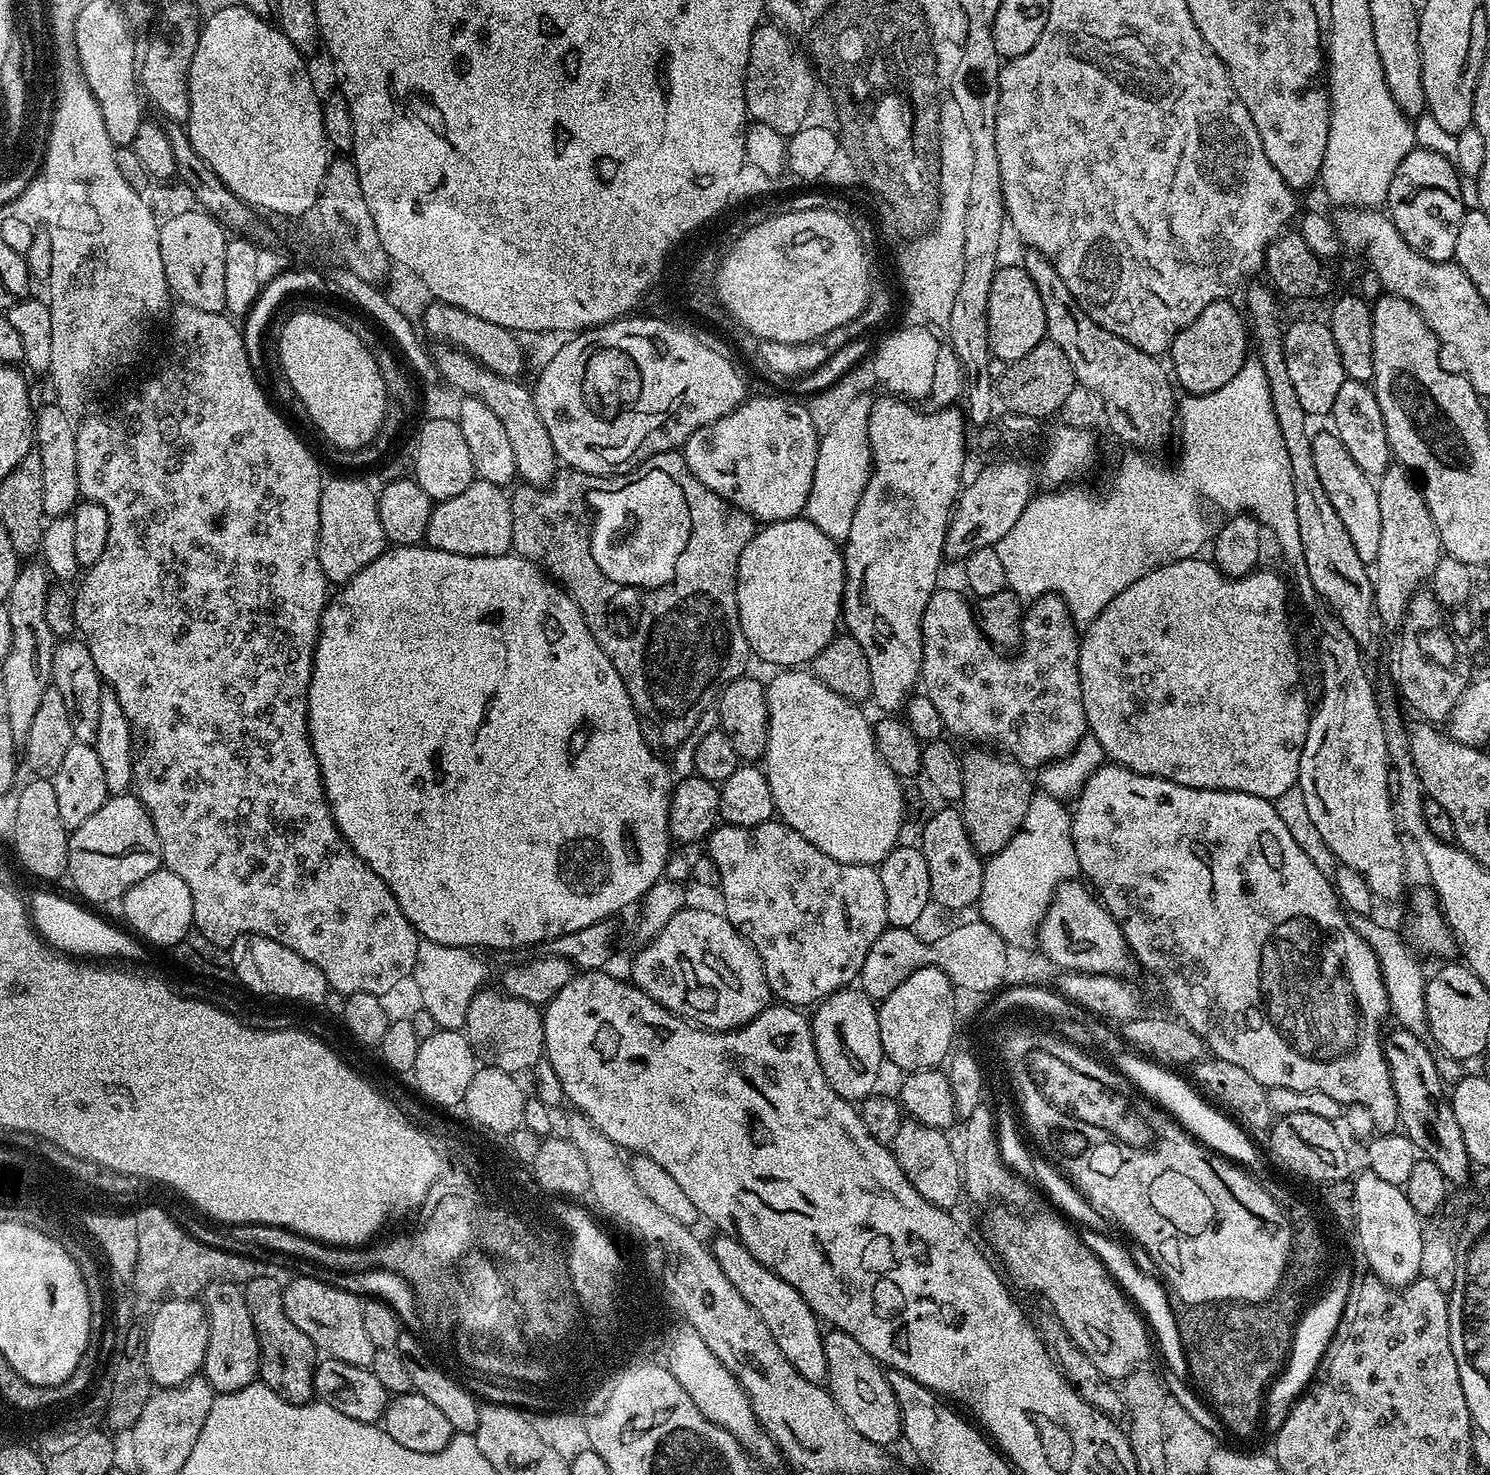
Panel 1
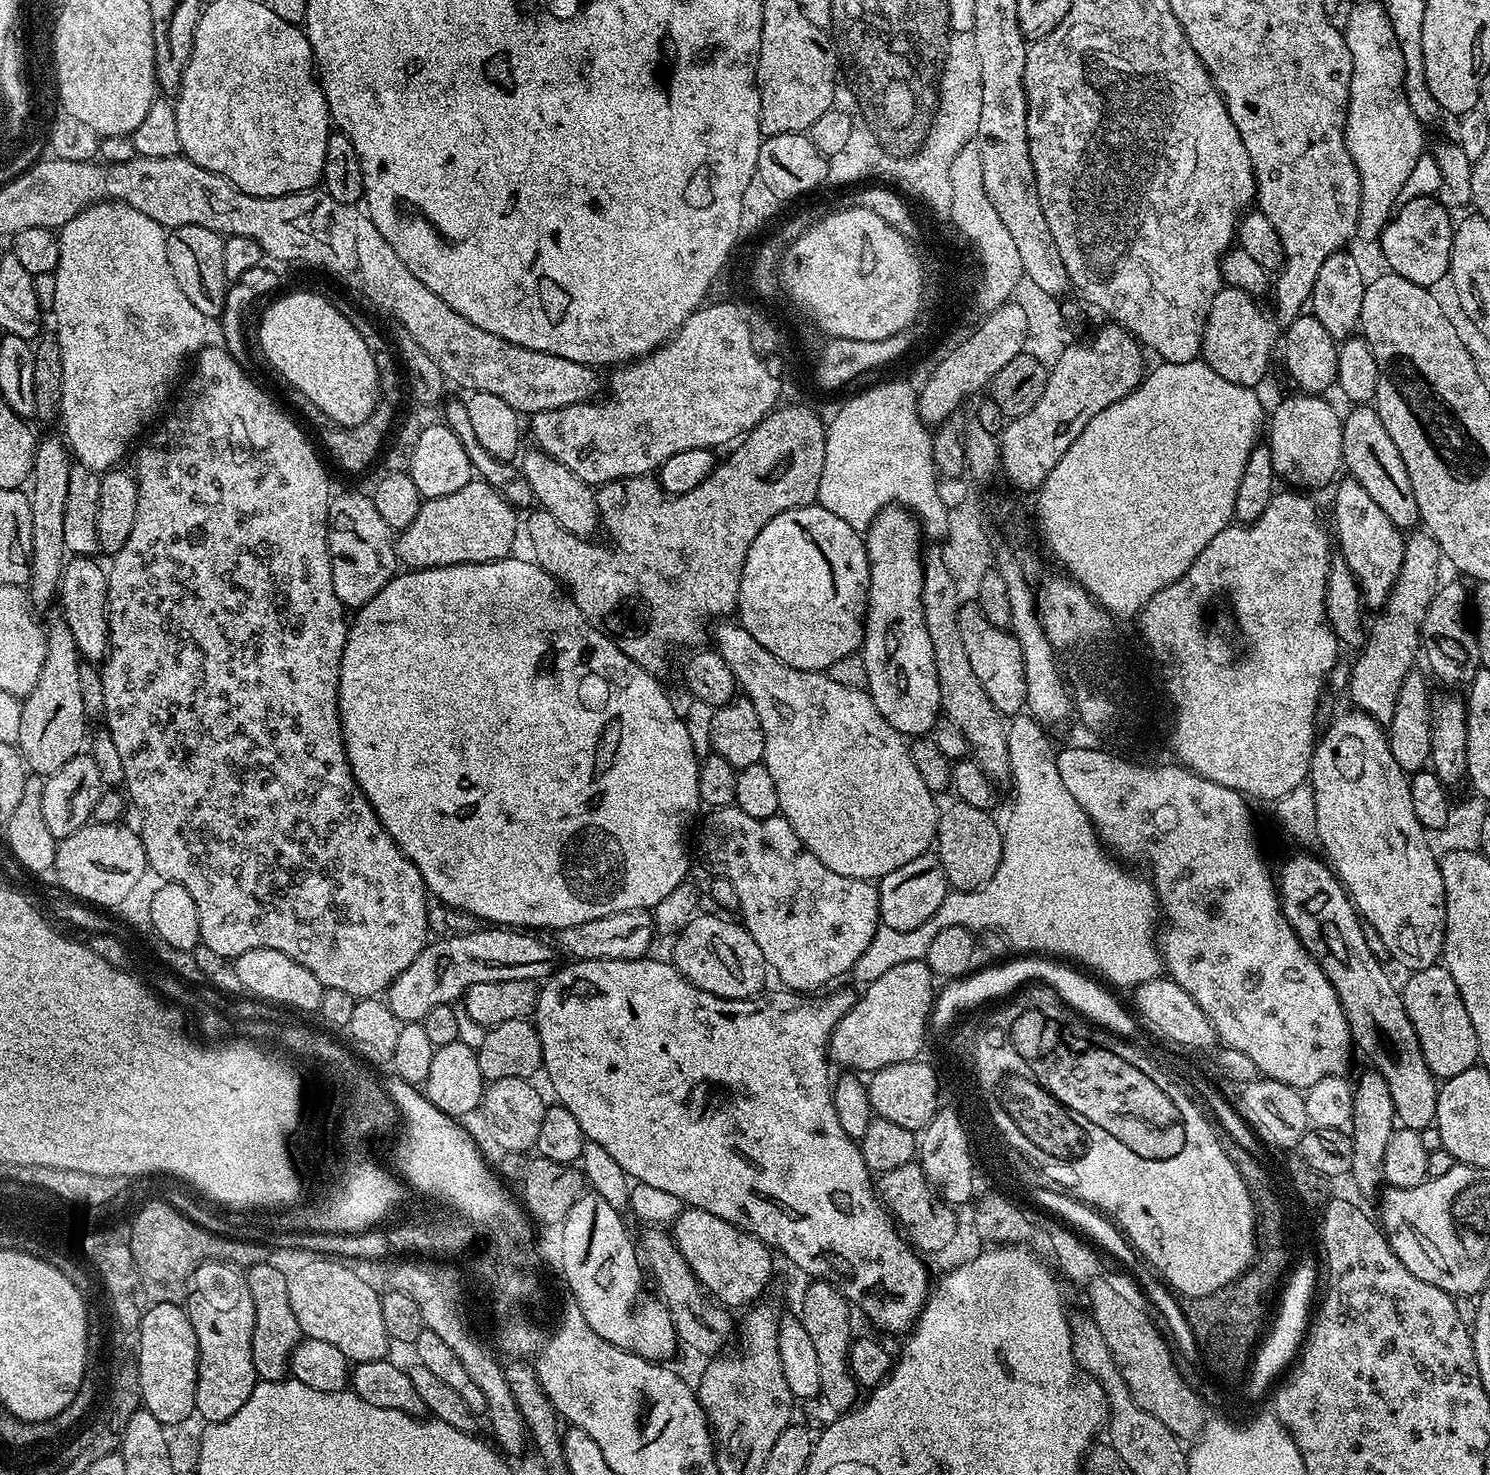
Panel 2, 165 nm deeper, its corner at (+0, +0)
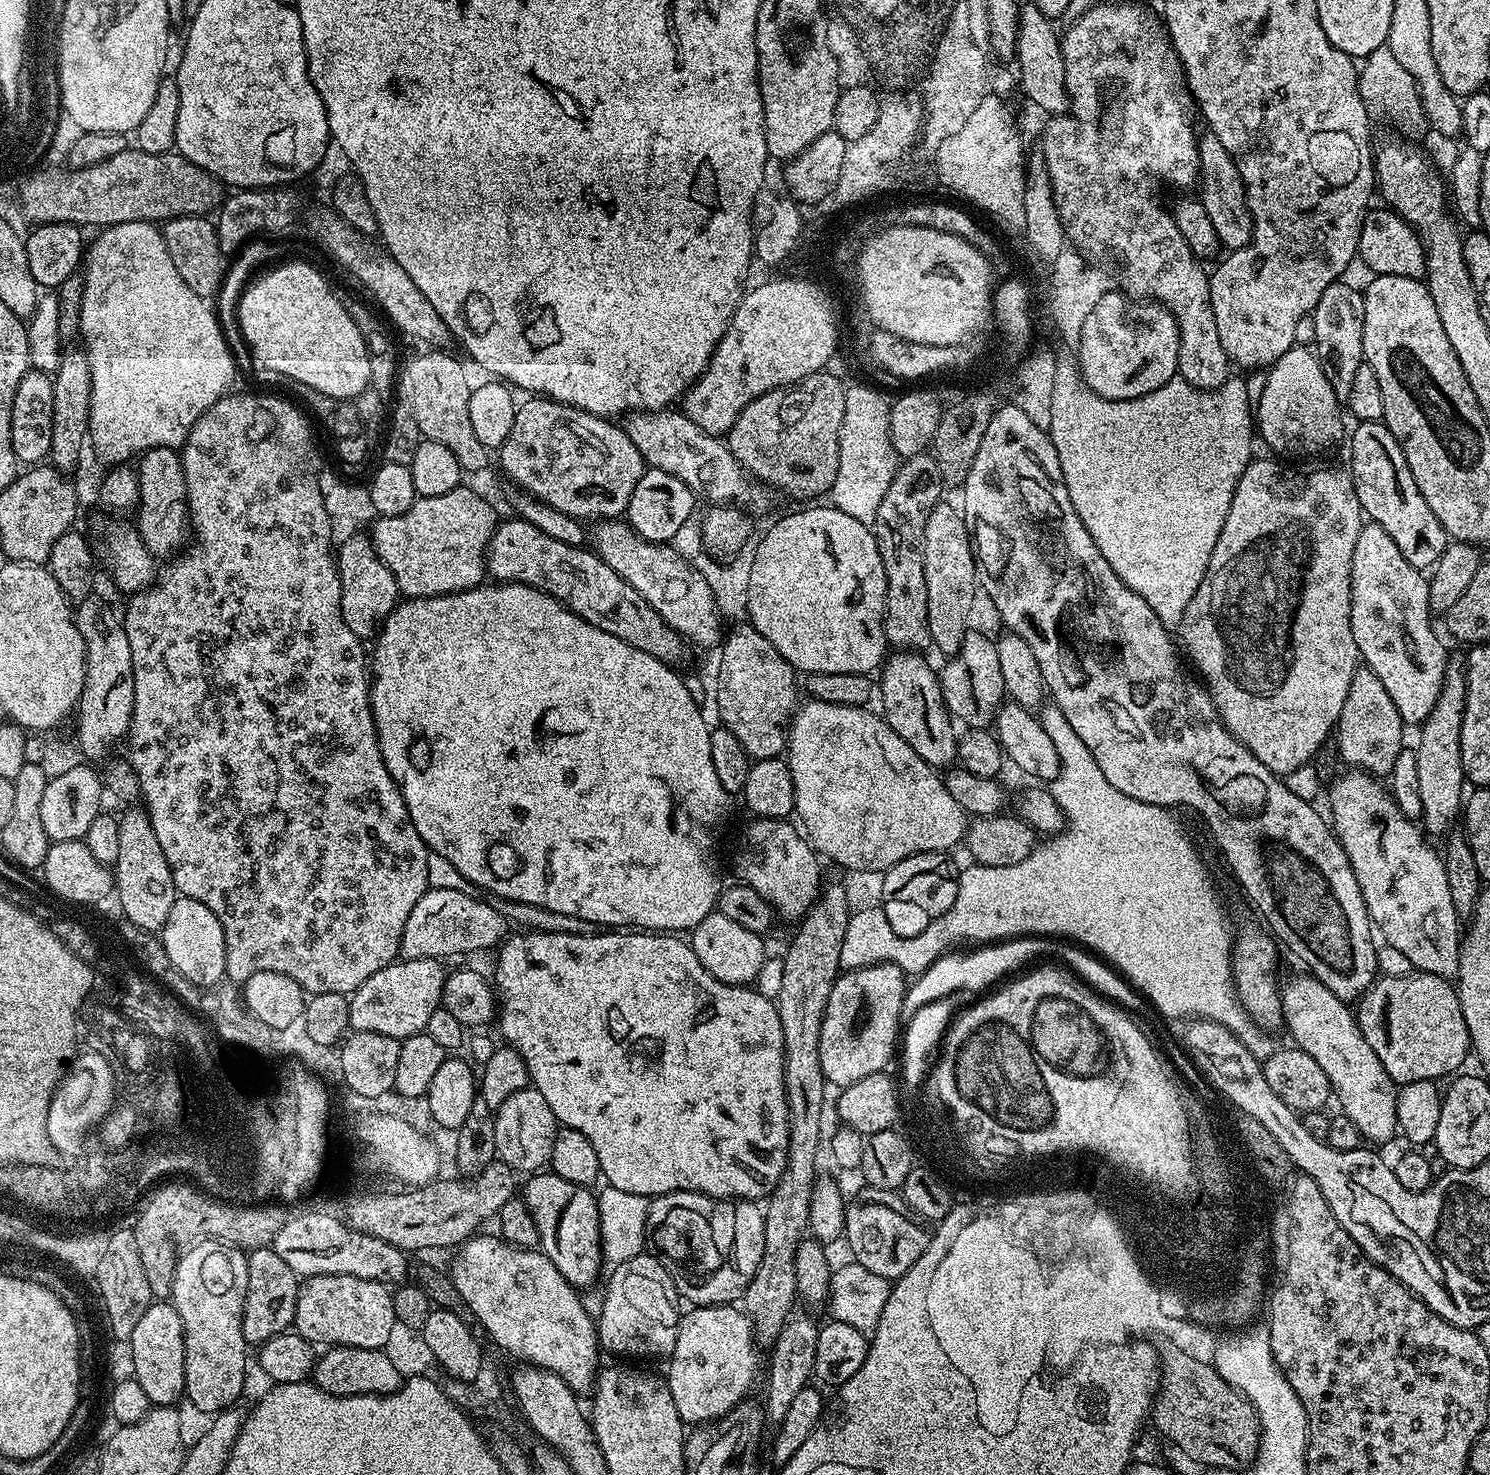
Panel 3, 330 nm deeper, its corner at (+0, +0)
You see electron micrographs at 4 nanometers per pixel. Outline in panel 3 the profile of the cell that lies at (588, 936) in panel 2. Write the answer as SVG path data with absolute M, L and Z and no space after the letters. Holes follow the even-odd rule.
M429 888L424 892L422 898L418 898L417 904L414 905L414 910L410 910L410 918L406 918L399 959L440 960L445 958L444 956L468 956L471 952L484 952L492 947L495 949L509 935L509 921L499 912L495 903L479 895L472 895L471 891L437 888Z

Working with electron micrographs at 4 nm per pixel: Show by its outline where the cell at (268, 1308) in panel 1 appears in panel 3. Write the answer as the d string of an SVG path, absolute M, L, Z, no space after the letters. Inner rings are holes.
M272 1247L254 1248L247 1253L246 1302L242 1314L242 1334L250 1346L265 1344L270 1338L289 1331L296 1322L301 1281Z

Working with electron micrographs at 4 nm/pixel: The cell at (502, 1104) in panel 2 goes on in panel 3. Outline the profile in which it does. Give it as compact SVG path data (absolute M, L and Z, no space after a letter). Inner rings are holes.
M529 1086L518 1090L518 1094L510 1094L510 1098L506 1098L506 1102L502 1102L499 1108L495 1109L494 1115L496 1154L503 1164L510 1166L517 1174L535 1174L551 1161L558 1125L554 1118L554 1110L550 1110L546 1098L542 1098L542 1094L538 1094L536 1088Z

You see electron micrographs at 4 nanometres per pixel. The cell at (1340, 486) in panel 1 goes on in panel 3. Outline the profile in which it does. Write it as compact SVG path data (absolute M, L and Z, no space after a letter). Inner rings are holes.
M1365 522L1354 542L1350 562L1350 630L1354 630L1354 642L1360 651L1363 667L1370 669L1386 686L1386 694L1398 706L1398 714L1405 725L1420 726L1434 709L1443 686L1444 672L1450 663L1448 652L1432 629L1434 615L1428 608L1429 577L1421 569L1410 566L1402 558L1402 550L1382 530L1382 526Z

